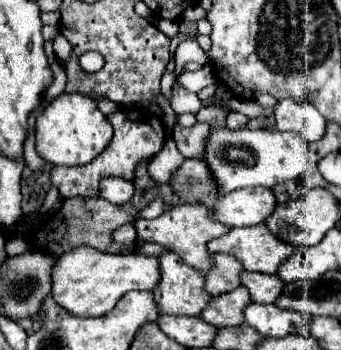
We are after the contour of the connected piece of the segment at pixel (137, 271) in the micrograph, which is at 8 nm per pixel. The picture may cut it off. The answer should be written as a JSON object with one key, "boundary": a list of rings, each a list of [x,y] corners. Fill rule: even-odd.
{"boundary":[[[88,246],[74,248],[60,256],[52,272],[54,300],[74,316],[102,316],[132,290],[154,290],[160,280],[160,264],[156,256],[146,254],[104,254]]]}

